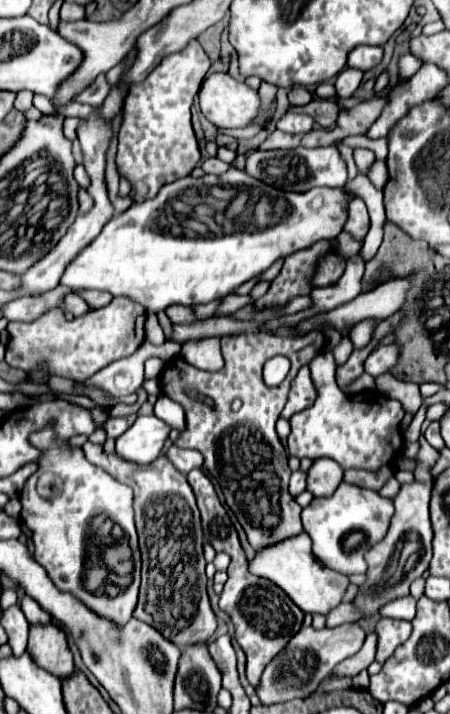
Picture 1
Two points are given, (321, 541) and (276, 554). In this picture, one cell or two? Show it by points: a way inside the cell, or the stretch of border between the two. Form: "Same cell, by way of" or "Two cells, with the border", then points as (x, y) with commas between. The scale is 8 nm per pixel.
Two cells, with the border (303, 531), (311, 538), (314, 556), (322, 564), (328, 566), (328, 568), (348, 576)

